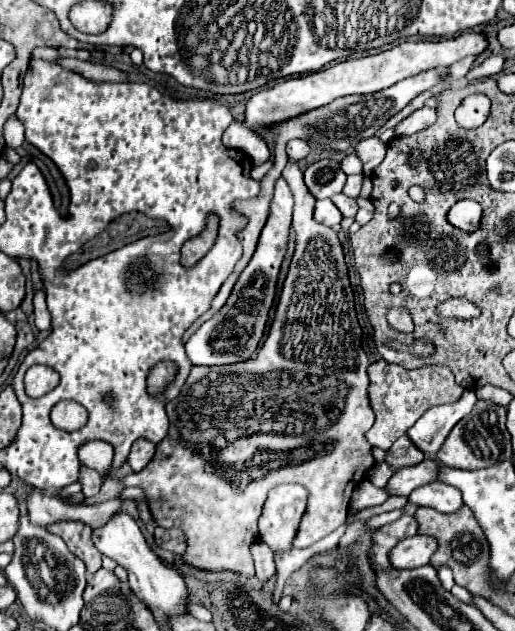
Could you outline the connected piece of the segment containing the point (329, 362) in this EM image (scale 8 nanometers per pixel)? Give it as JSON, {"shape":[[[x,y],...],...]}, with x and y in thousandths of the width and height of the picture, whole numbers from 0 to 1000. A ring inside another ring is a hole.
{"shape":[[[563,222],[555,241],[563,260],[555,260],[548,282],[571,307],[567,365],[575,387],[513,545],[497,555],[497,564],[478,574],[373,580],[346,631],[326,637],[330,681],[322,694],[303,704],[299,726],[276,748],[233,761],[241,770],[268,770],[280,777],[291,815],[307,834],[357,843],[361,875],[350,881],[357,894],[400,906],[447,903],[478,916],[493,913],[485,868],[501,856],[501,821],[526,773],[546,765],[586,767],[598,773],[598,805],[571,853],[575,868],[598,868],[668,827],[683,777],[726,735],[722,707],[711,700],[711,685],[726,672],[726,650],[715,631],[718,602],[711,590],[718,567],[703,552],[703,520],[691,501],[687,460],[680,453],[664,384],[645,361],[610,349],[614,314],[594,301],[586,269],[571,260],[571,254],[598,247],[598,225]],[[517,694],[528,694],[524,707],[513,704]]]}

